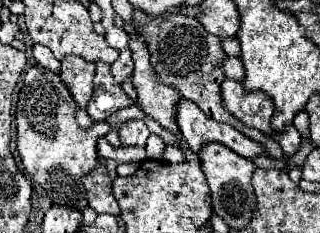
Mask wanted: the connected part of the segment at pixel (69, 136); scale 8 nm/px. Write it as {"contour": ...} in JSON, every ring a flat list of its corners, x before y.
{"contour":[[40,65,26,71,16,103,16,143,24,171,36,185,40,185,48,193,52,205,64,205,84,211,88,207,88,201,80,179,96,169,100,161,96,141,112,127,104,121,102,125,82,129,78,127,74,113,76,103,56,73]]}

